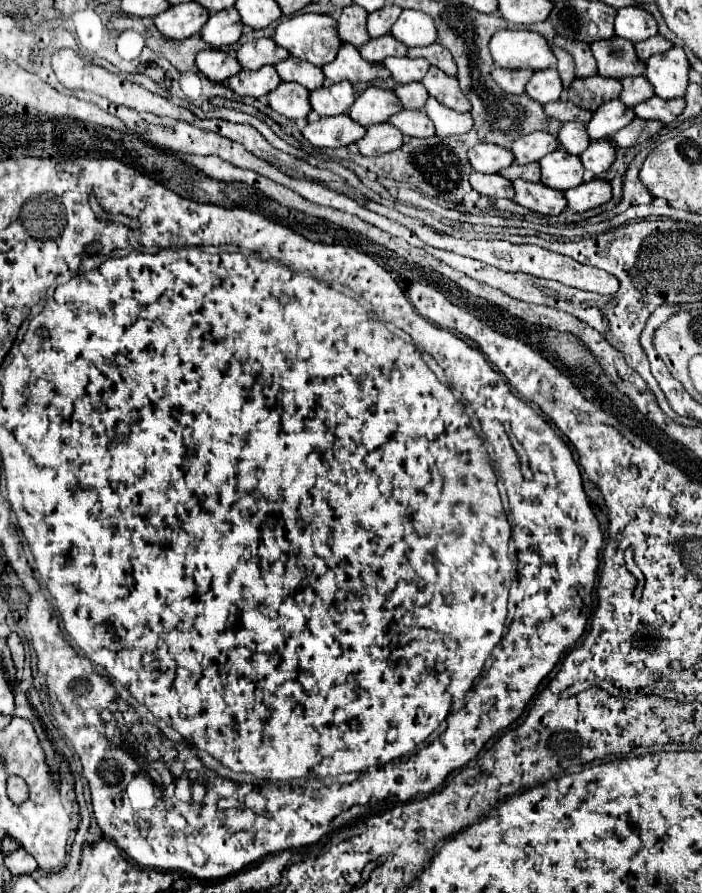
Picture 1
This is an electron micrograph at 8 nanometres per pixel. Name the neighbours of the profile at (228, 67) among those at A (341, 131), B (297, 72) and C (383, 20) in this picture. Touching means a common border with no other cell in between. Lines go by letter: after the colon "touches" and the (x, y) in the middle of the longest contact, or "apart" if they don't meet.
A: apart
B: apart
C: apart

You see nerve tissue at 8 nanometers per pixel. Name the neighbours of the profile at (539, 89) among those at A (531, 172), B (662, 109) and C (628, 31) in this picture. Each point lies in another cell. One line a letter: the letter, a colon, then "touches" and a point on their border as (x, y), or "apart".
A: apart
B: apart
C: apart

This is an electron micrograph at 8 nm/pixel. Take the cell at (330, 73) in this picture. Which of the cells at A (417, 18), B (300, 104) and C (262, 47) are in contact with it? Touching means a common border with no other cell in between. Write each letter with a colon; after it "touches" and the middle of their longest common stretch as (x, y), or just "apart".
A: apart
B: apart
C: apart

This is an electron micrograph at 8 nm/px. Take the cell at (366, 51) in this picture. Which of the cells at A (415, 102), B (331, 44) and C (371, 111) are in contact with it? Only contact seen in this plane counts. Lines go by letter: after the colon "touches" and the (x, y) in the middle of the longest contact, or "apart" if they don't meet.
A: apart
B: apart
C: apart

